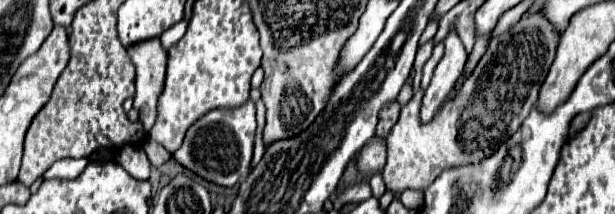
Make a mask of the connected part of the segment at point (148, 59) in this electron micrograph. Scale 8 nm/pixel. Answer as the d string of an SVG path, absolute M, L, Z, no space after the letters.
M151 38L149 42L129 46L127 52L131 62L137 66L137 80L135 80L137 94L133 100L133 108L139 110L139 120L143 128L149 132L157 114L155 110L157 98L163 92L167 50L163 50L159 38Z

